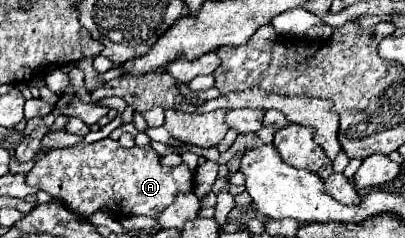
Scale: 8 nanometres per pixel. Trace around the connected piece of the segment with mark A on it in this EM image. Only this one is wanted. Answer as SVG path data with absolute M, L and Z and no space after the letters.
M104 138L94 144L74 144L66 148L50 148L36 164L34 168L26 174L26 184L28 186L38 186L40 190L48 192L50 196L62 200L70 212L80 216L82 220L88 220L94 212L110 212L122 218L130 216L160 216L164 208L168 208L178 194L182 192L192 192L192 172L186 164L180 164L176 168L164 168L158 164L160 156L148 146L148 148L122 148L118 140Z

